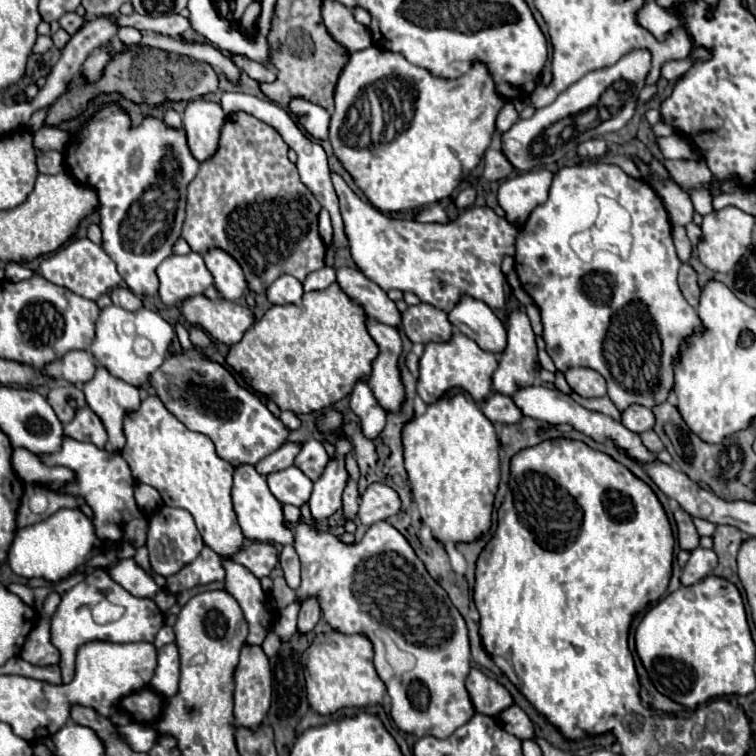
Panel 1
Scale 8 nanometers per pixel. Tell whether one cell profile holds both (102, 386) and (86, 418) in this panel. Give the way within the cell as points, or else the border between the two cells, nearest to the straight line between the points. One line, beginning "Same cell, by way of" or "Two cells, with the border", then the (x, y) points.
Two cells, with the border (87, 405), (99, 416), (107, 429), (108, 440), (105, 449)

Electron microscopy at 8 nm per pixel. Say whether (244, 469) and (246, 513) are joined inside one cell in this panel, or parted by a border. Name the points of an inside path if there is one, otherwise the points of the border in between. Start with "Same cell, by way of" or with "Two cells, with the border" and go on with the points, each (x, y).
Same cell, by way of (238, 481)

